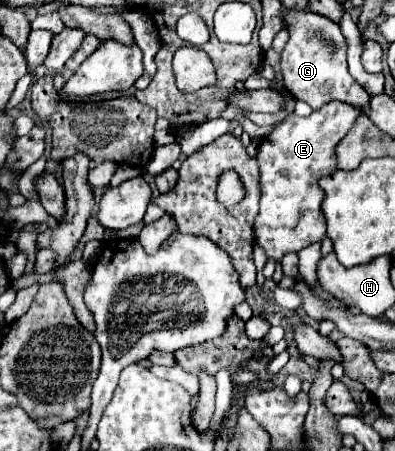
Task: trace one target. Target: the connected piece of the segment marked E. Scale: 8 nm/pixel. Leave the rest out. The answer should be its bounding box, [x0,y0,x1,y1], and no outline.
[254,101,370,284]

